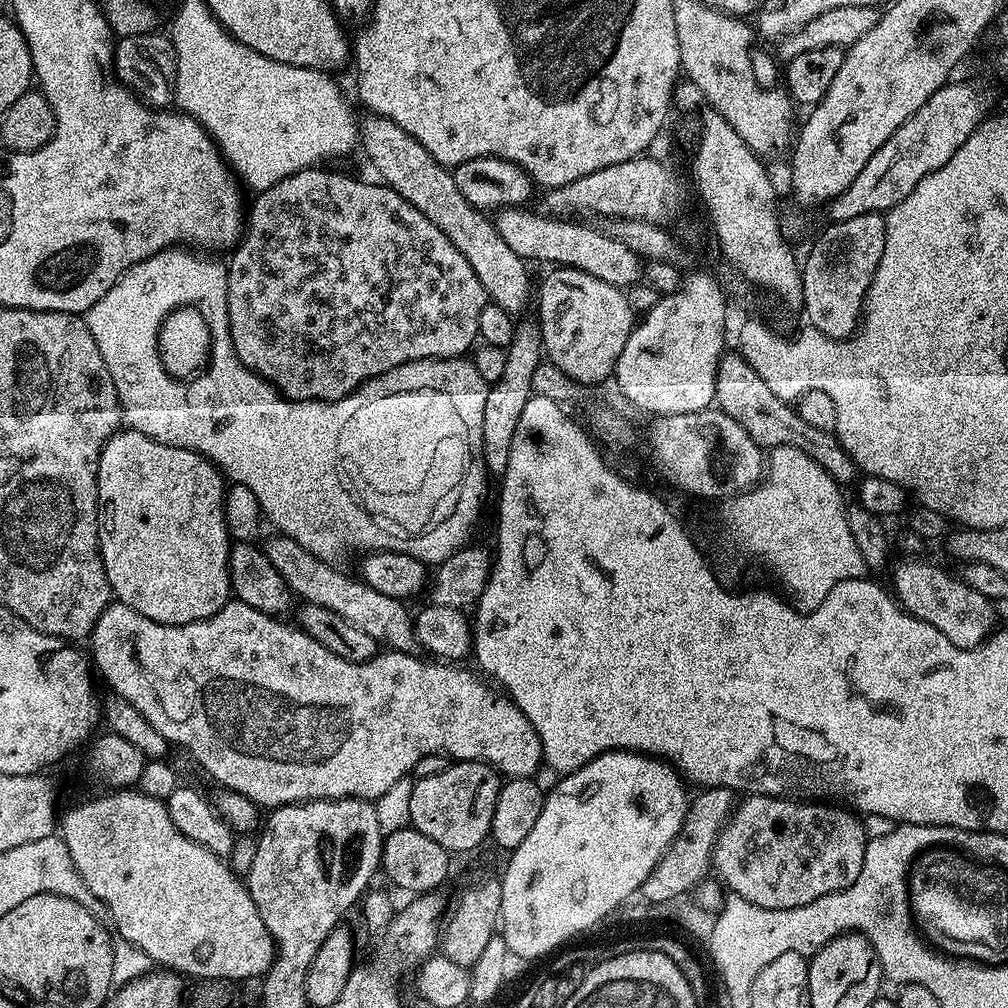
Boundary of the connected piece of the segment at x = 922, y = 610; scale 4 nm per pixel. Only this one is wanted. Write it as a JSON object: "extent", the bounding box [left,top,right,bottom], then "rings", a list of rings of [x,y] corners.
{"extent":[891,558,996,648],"rings":[[[904,558],[891,565],[891,591],[904,611],[914,618],[934,626],[954,646],[959,648],[977,648],[992,635],[996,624],[996,612],[993,601],[986,599],[978,590],[974,590],[959,575],[951,576],[944,568],[920,558]]]}

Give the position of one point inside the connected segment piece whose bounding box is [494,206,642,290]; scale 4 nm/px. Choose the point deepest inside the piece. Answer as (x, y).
(555, 241)

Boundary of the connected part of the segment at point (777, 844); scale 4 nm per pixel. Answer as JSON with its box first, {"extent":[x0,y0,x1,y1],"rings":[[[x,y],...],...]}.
{"extent":[712,794,868,910],"rings":[[[748,794],[732,809],[732,815],[718,834],[712,851],[712,868],[717,872],[719,883],[731,895],[746,898],[746,902],[754,902],[754,906],[759,908],[786,910],[806,906],[806,902],[814,902],[814,898],[850,886],[854,878],[862,874],[862,858],[866,858],[868,841],[863,819],[847,807],[833,806],[828,802],[801,802],[783,796]]]}

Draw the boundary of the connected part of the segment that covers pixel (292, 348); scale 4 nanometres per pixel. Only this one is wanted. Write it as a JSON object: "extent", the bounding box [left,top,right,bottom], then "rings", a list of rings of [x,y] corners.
{"extent":[227,167,489,400],"rings":[[[327,167],[303,168],[259,193],[253,204],[251,201],[250,215],[242,239],[231,253],[232,260],[227,261],[228,321],[236,356],[250,371],[268,383],[275,384],[279,392],[289,400],[341,400],[367,380],[411,360],[451,360],[463,357],[477,343],[478,318],[484,305],[489,303],[482,282],[478,282],[474,270],[470,270],[470,262],[458,254],[454,242],[450,242],[450,238],[446,238],[446,234],[442,234],[442,230],[438,230],[438,226],[434,226],[434,222],[430,222],[422,210],[414,210],[406,198],[383,183],[367,184],[364,180],[355,180],[340,172],[327,172],[324,168]]]}

